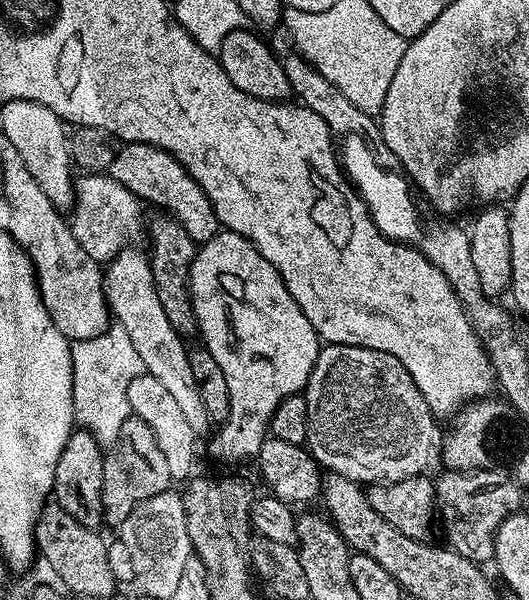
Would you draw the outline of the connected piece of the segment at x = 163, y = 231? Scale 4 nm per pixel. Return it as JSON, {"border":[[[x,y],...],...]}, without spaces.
{"border":[[[157,213],[153,220],[148,220],[147,235],[149,231],[149,247],[147,251],[151,273],[154,275],[155,292],[159,297],[167,318],[171,321],[173,329],[182,337],[196,336],[197,318],[193,308],[193,298],[189,292],[189,270],[193,258],[197,256],[198,244],[188,236],[187,229],[177,219],[168,213]]]}

